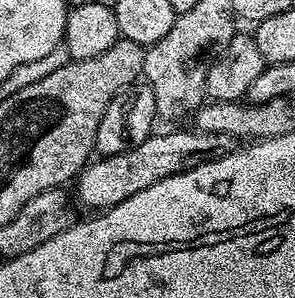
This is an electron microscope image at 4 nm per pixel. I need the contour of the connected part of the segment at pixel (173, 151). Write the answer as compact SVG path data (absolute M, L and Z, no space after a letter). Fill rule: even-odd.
M183 128L178 132L160 132L134 144L126 152L101 156L86 164L75 181L76 203L81 203L85 208L93 208L89 210L113 208L119 202L131 198L131 194L139 194L139 190L147 190L147 186L155 186L155 182L163 182L163 178L195 170L195 166L203 166L203 162L215 162L231 154L235 147L233 137L227 134L207 134L196 130L187 132Z

